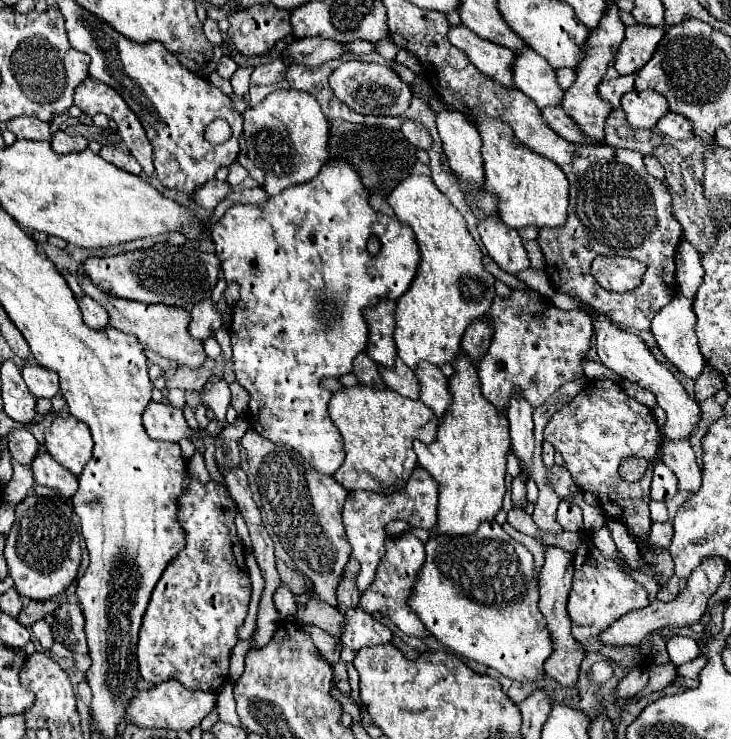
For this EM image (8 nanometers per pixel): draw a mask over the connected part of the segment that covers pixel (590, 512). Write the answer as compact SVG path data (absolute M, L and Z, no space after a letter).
M582 492L568 497L566 501L578 505L583 510L583 522L585 522L585 530L587 532L597 532L603 526L603 512L601 512L601 508L599 506L589 506L584 501Z

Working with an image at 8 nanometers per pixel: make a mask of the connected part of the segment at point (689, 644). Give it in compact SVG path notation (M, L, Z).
M681 634L666 638L666 647L670 661L677 667L694 660L701 652L701 648L697 646L697 642L693 638L681 636Z

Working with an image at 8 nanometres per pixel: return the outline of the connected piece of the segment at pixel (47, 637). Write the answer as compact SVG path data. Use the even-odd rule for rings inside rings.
M43 618L43 620L39 620L37 624L33 624L33 626L31 626L31 630L33 630L35 638L39 640L39 644L43 646L43 650L49 650L49 648L51 648L53 638L51 638L51 628L49 628L47 620L45 620L45 618Z

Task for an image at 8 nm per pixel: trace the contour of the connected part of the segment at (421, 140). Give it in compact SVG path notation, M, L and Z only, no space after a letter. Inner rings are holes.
M403 120L401 132L403 132L403 136L405 136L413 146L417 146L417 148L427 150L427 148L431 146L431 136L429 136L427 128L421 126L421 124L415 122L415 120Z

